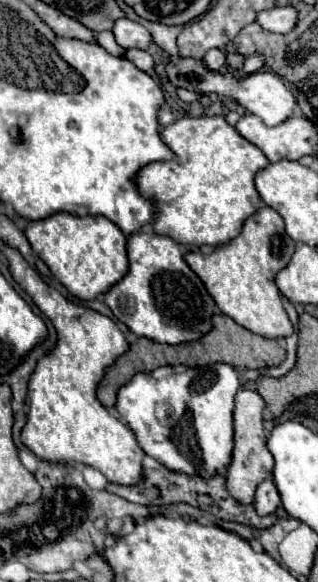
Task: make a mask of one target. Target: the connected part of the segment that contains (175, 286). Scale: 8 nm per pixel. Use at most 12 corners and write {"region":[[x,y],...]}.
{"region":[[129,237],[103,295],[135,335],[193,343],[221,311],[171,237]]}

